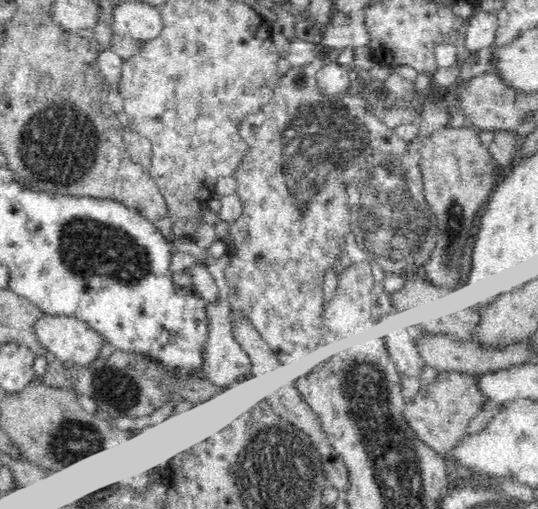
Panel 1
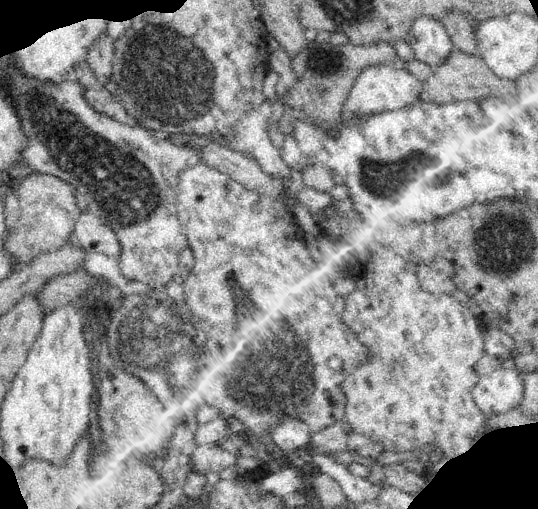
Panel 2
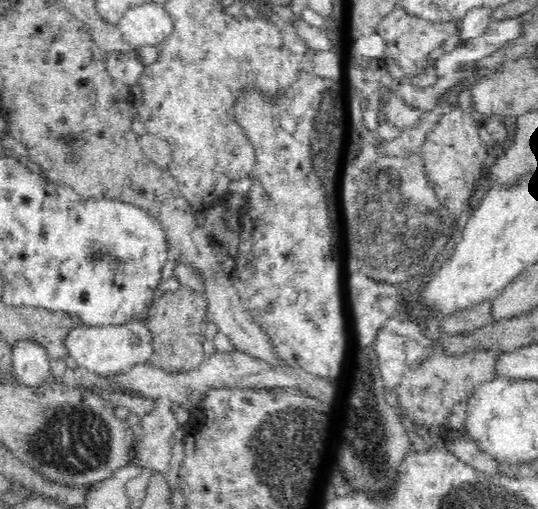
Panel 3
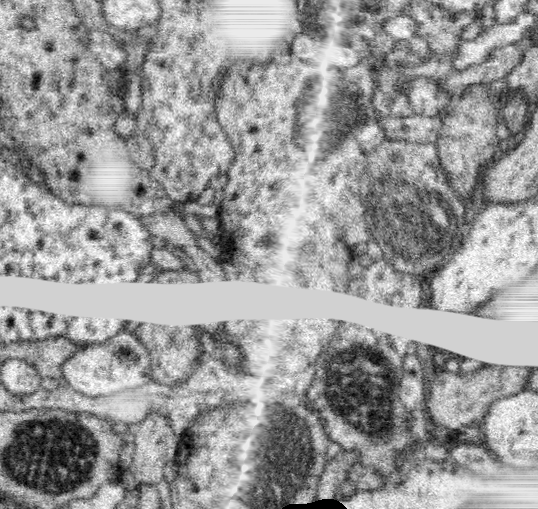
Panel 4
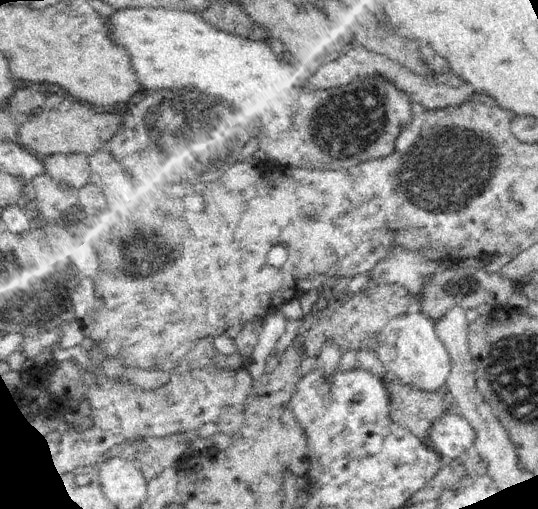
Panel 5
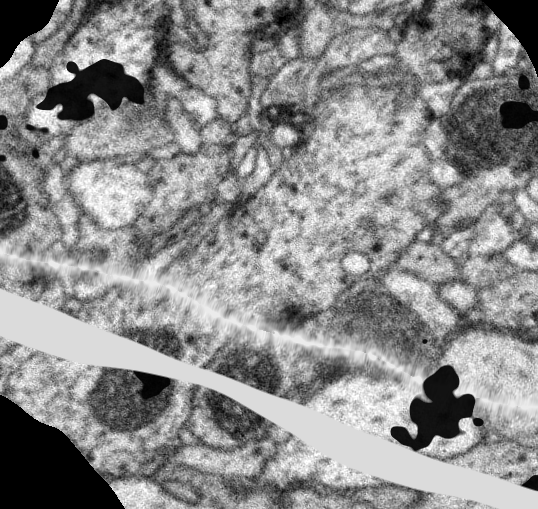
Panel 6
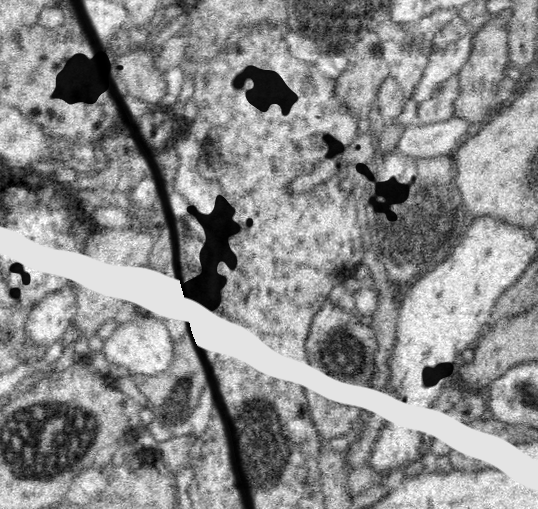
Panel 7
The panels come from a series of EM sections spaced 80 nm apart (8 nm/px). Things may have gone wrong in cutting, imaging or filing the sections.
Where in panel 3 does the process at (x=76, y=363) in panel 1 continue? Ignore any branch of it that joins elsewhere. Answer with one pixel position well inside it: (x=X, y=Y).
(x=105, y=351)

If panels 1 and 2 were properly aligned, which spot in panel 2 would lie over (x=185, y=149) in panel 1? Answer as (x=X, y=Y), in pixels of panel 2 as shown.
(x=388, y=298)

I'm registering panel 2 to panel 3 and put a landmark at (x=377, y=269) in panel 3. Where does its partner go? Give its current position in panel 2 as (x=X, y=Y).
(x=148, y=297)

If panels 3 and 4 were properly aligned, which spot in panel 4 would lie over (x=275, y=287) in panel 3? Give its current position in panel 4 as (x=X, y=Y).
(x=264, y=272)

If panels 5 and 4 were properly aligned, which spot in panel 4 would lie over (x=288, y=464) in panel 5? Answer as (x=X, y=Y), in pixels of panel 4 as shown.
(x=69, y=179)

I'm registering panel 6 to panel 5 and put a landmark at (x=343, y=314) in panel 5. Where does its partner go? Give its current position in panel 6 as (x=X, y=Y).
(x=190, y=198)

